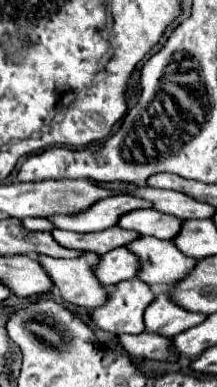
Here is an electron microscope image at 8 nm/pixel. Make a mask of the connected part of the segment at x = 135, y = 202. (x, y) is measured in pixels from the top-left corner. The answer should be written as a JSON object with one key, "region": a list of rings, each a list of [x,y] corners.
{"region":[[[111,196],[103,198],[103,202],[95,202],[89,210],[73,216],[51,216],[49,220],[61,228],[71,232],[99,232],[111,228],[119,222],[119,218],[127,212],[151,208],[151,202],[143,202],[143,198],[135,196]]]}

